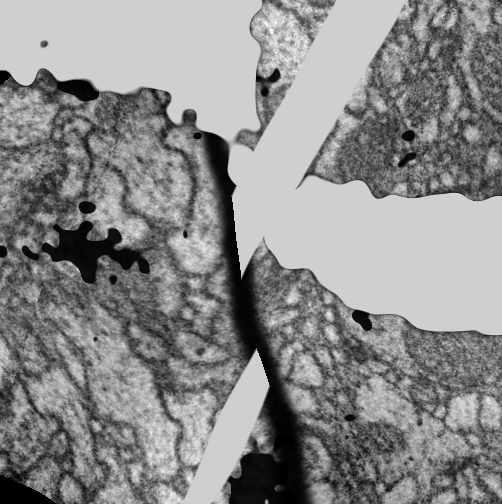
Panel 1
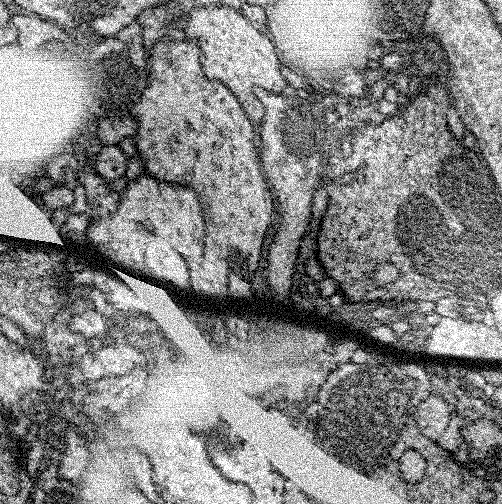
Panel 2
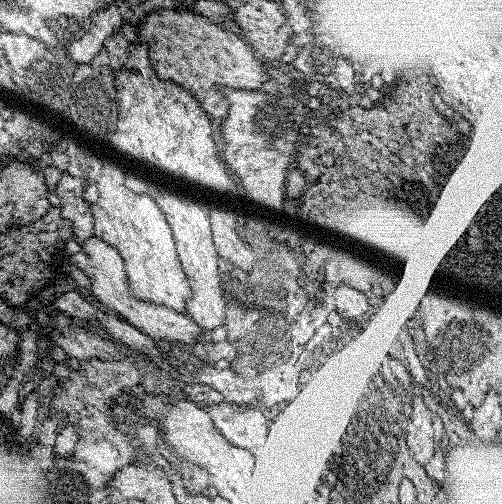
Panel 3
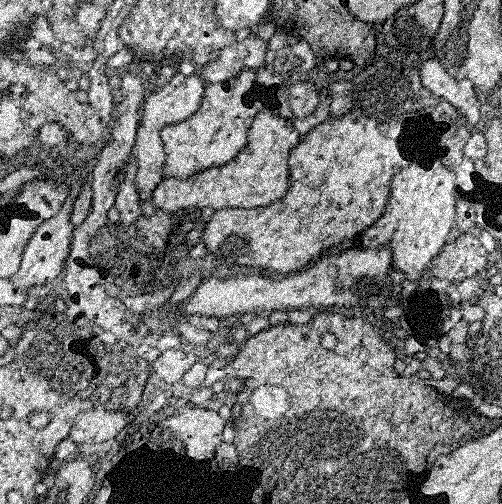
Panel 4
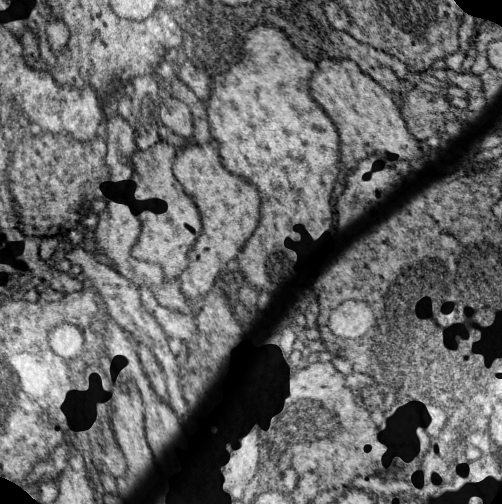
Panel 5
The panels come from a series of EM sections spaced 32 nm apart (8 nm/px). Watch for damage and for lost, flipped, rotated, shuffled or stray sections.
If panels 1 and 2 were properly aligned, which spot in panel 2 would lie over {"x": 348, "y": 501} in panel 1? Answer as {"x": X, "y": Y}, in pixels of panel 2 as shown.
{"x": 460, "y": 409}

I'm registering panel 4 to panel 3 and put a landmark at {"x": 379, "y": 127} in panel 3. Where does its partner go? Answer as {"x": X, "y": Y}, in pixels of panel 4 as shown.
{"x": 404, "y": 391}

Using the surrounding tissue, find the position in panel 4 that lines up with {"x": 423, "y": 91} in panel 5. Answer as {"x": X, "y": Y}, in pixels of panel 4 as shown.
{"x": 481, "y": 244}

